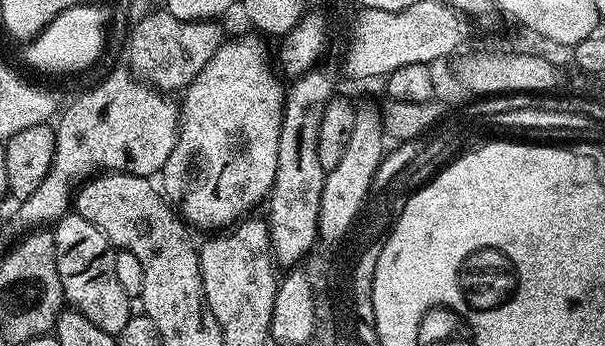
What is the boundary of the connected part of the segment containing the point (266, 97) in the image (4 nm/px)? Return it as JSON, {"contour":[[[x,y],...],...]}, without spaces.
{"contour":[[[250,35],[251,37],[239,37],[236,41],[231,41],[231,39],[224,40],[223,45],[219,48],[216,53],[213,55],[211,59],[209,59],[209,63],[205,63],[205,67],[201,67],[201,71],[197,75],[197,79],[193,79],[191,84],[187,86],[185,92],[182,94],[181,97],[181,108],[179,111],[179,134],[177,135],[177,139],[173,143],[173,151],[169,151],[169,159],[165,159],[165,163],[163,164],[163,168],[161,170],[161,178],[163,177],[163,189],[161,185],[161,193],[164,198],[174,208],[177,210],[178,216],[182,218],[184,222],[188,226],[196,225],[199,229],[211,229],[207,231],[219,231],[222,230],[224,227],[230,227],[235,224],[237,221],[242,221],[244,218],[248,216],[252,211],[255,211],[255,208],[262,206],[264,202],[266,202],[271,188],[273,187],[273,179],[277,175],[277,135],[280,134],[280,127],[281,127],[281,119],[283,118],[283,98],[285,96],[285,89],[284,86],[281,84],[278,85],[277,82],[274,81],[273,78],[267,74],[267,45],[268,42],[264,40],[262,36],[259,35]]]}

